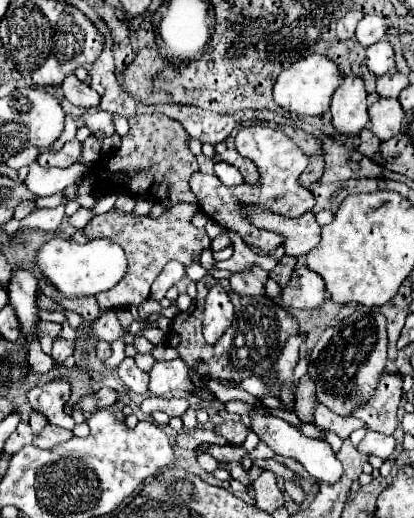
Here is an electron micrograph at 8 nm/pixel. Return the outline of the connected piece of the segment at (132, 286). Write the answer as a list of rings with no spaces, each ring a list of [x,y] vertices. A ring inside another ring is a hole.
[[[177,203],[173,209],[165,211],[159,219],[151,217],[135,217],[131,213],[117,213],[109,211],[105,215],[97,215],[89,221],[89,225],[83,229],[87,239],[99,239],[107,237],[113,239],[117,245],[123,247],[127,261],[129,261],[129,271],[121,279],[119,285],[113,289],[95,295],[99,307],[103,309],[121,309],[121,307],[131,307],[131,305],[141,305],[143,301],[149,299],[149,289],[155,277],[163,271],[165,263],[175,259],[183,265],[191,265],[193,261],[199,259],[199,255],[205,249],[211,249],[211,239],[205,233],[205,229],[199,229],[191,223],[195,211],[199,207],[191,203]]]

